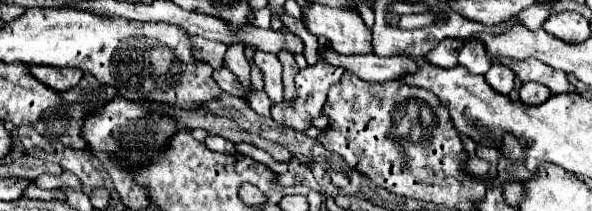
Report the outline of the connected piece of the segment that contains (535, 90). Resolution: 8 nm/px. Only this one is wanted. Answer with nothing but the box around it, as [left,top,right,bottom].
[520,83,550,105]

